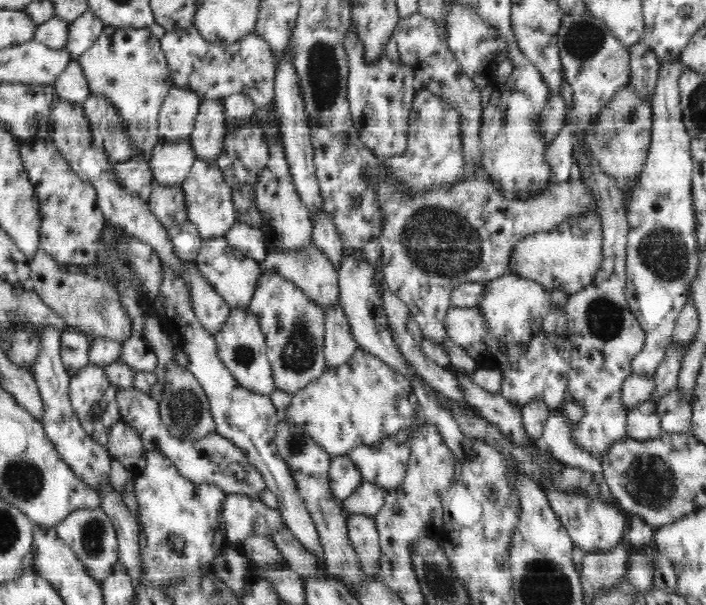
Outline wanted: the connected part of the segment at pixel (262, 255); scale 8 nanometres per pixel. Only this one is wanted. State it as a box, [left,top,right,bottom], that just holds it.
[225,222,270,263]

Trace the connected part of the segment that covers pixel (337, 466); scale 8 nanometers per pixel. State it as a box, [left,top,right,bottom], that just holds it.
[329,454,363,502]

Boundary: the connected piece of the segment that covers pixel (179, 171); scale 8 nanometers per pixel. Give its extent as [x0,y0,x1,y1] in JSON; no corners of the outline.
[149,140,196,186]

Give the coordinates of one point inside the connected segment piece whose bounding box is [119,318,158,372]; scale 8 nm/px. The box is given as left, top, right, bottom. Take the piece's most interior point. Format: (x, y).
(136, 352)

